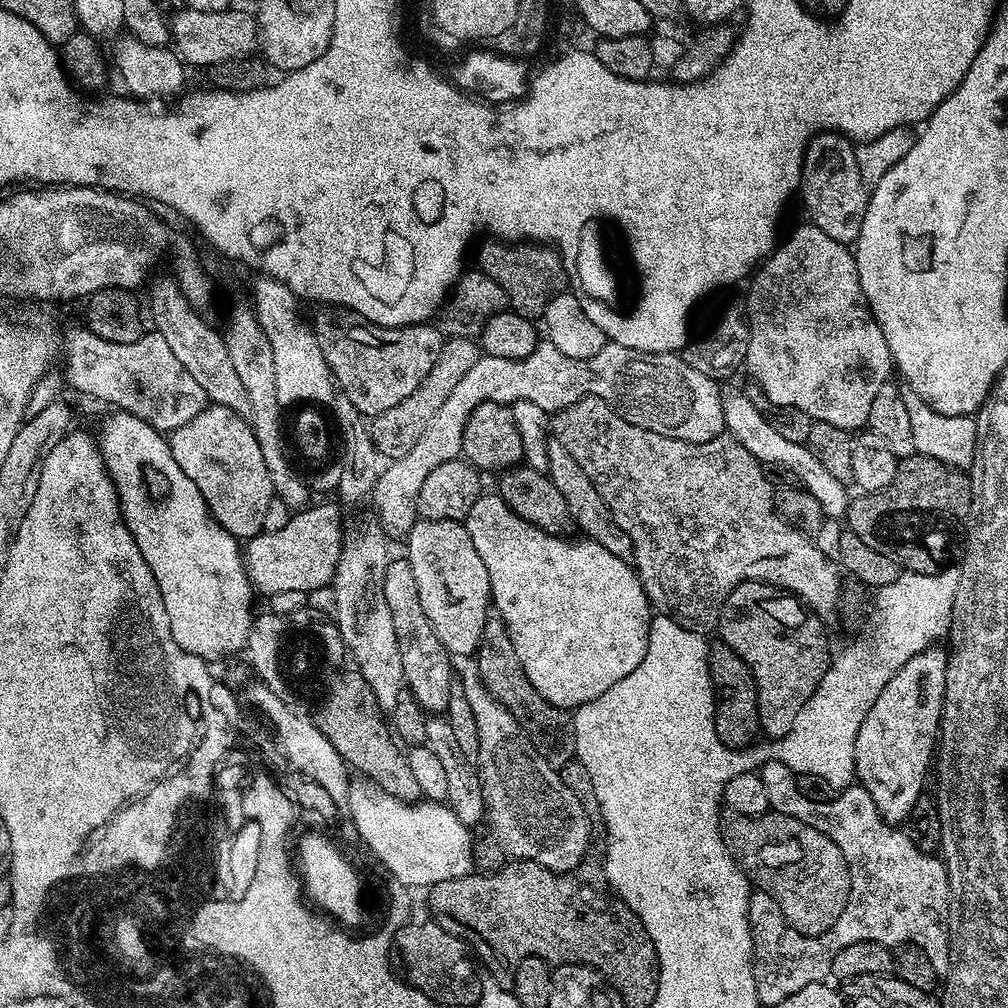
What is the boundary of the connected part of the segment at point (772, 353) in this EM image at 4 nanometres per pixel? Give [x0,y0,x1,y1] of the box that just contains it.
[744,222,894,430]

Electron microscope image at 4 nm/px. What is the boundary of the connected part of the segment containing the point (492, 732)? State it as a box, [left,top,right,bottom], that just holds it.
[458,659,590,872]

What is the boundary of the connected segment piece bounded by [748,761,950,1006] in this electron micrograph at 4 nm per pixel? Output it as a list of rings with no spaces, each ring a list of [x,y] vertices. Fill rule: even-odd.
[[[767,761],[758,771],[762,786],[766,786],[769,809],[798,818],[826,834],[842,850],[842,858],[848,860],[852,885],[838,922],[821,936],[798,934],[784,916],[774,914],[765,892],[756,890],[749,895],[748,934],[756,1000],[761,1005],[775,1006],[790,998],[790,994],[798,994],[802,986],[827,981],[834,954],[859,940],[889,946],[913,944],[930,958],[930,966],[934,966],[937,974],[947,973],[950,967],[948,869],[943,859],[918,850],[907,831],[886,823],[865,788],[849,786],[830,802],[810,802],[798,790],[797,774],[782,762]]]

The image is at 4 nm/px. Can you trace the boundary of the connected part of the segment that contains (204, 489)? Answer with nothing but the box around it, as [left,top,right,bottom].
[167,403,274,538]

